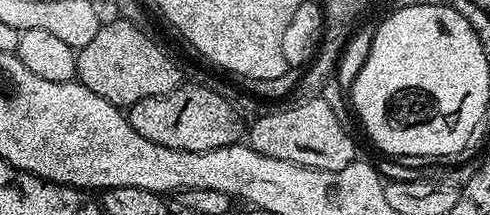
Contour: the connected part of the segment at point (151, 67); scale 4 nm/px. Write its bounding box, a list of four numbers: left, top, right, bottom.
[76,19,180,107]

